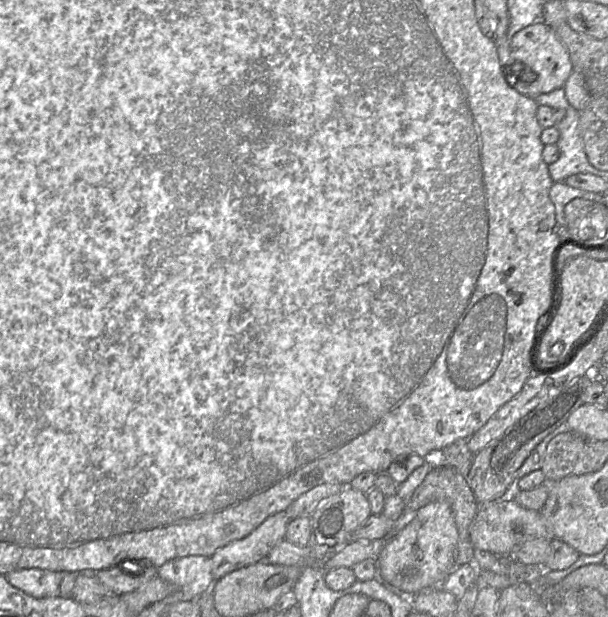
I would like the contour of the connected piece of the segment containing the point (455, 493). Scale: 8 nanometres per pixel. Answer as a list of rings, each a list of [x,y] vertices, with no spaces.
[[[438,462],[426,475],[423,482],[416,488],[407,502],[407,510],[416,512],[430,502],[443,501],[450,505],[458,530],[455,566],[474,562],[474,547],[470,538],[470,527],[477,515],[480,505],[476,502],[472,490],[465,477],[456,469]]]

